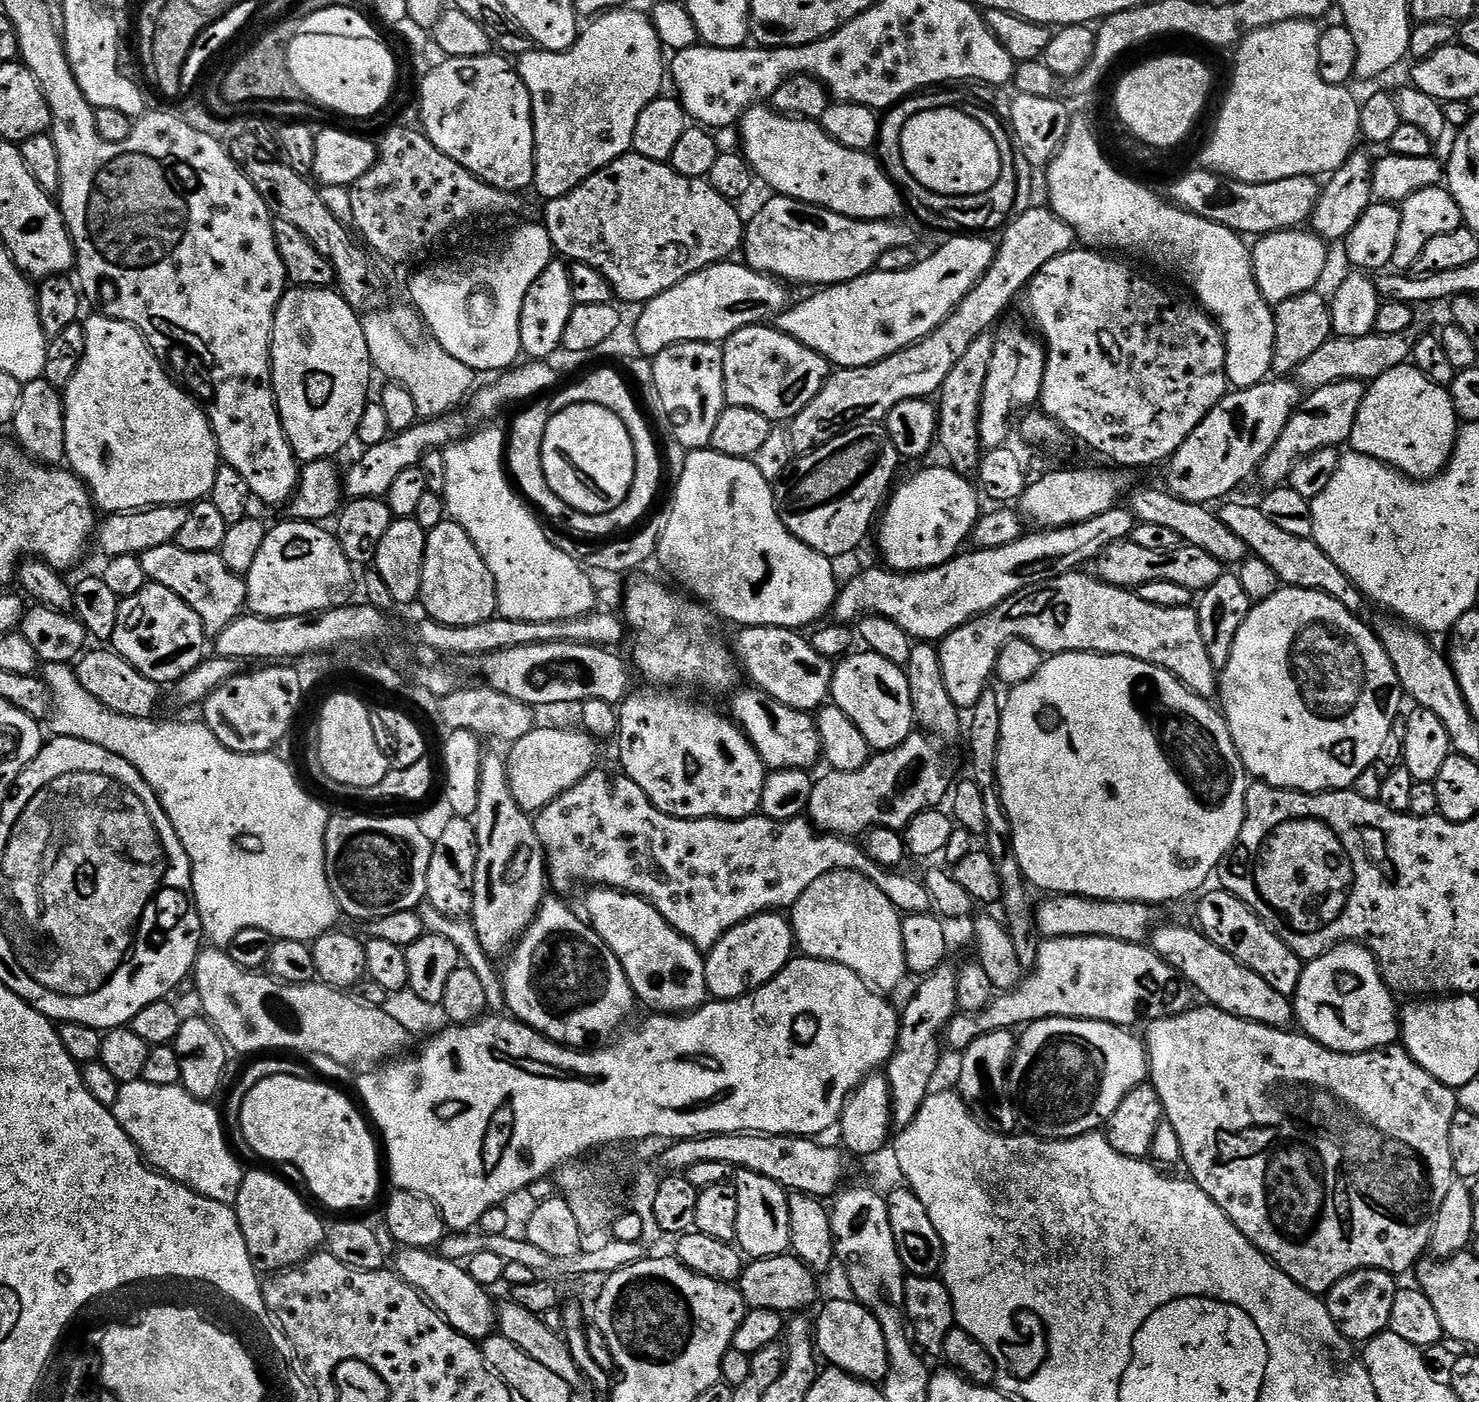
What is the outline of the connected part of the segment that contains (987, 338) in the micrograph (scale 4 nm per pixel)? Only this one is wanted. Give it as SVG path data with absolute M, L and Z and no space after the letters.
M987 332L976 338L964 356L956 362L956 366L950 370L938 393L937 445L946 454L947 463L961 474L970 474L970 471L973 473L980 464L982 455L978 430L980 404L994 344L995 337L991 333Z

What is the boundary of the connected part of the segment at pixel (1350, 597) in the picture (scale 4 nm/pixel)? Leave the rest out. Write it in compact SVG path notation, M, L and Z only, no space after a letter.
M1224 502L1219 505L1220 521L1230 526L1230 530L1237 538L1242 538L1242 542L1246 542L1251 555L1262 558L1262 562L1266 562L1266 566L1270 566L1270 570L1278 574L1281 585L1320 591L1342 602L1346 610L1354 613L1361 611L1360 607L1366 604L1365 596L1352 585L1350 578L1346 578L1346 574L1342 574L1342 570L1338 570L1338 566L1334 566L1334 562L1330 562L1330 558L1326 558L1326 554L1322 554L1322 550L1315 542L1310 538L1298 538L1294 534L1286 534L1286 530L1274 526L1274 522L1270 522L1270 518L1266 518L1266 514L1262 514L1262 510L1255 503L1228 503L1232 502Z

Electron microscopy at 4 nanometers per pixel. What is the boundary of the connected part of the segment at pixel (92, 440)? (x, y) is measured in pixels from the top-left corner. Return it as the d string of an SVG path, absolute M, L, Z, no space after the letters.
M92 314L89 320L83 321L86 334L86 354L82 354L82 362L70 378L67 388L63 389L64 398L64 429L66 430L66 450L64 459L67 467L83 480L92 494L92 502L104 514L119 514L121 512L139 512L142 508L156 508L160 504L175 504L177 506L191 506L198 500L205 499L214 486L214 478L221 466L220 451L208 421L207 411L199 408L174 381L168 377L166 369L160 365L158 357L152 353L149 341L134 326L109 316Z

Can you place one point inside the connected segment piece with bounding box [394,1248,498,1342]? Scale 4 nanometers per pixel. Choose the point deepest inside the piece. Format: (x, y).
(466, 1306)

